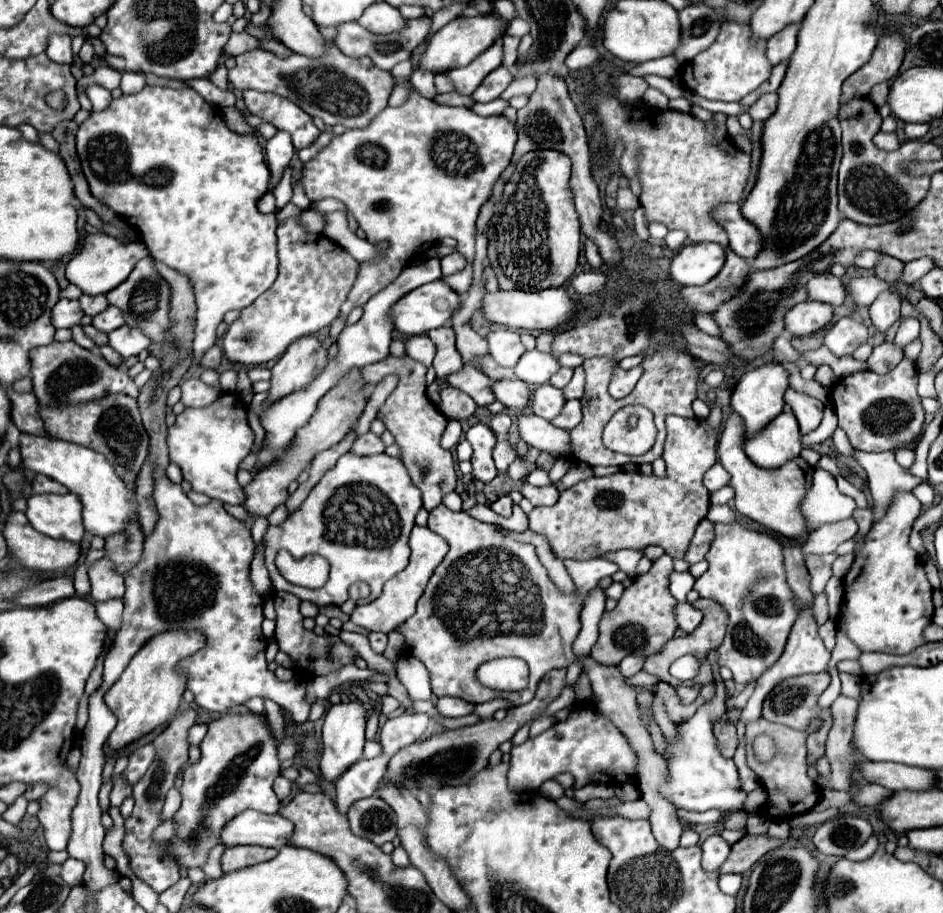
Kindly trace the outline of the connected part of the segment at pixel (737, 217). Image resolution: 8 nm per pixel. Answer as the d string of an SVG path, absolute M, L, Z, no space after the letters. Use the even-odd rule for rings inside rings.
M717 204L713 210L713 220L717 220L729 236L729 248L745 258L753 260L761 248L761 234L753 224L749 224L739 210L739 204Z

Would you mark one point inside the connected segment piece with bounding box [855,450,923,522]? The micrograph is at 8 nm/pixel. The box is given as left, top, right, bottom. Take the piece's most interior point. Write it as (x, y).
(885, 476)

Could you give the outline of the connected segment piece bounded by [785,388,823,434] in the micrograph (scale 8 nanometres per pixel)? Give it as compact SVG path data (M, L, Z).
M789 388L785 394L785 402L791 406L793 414L797 416L803 434L809 434L811 430L815 430L821 424L821 420L823 420L823 402L821 400Z

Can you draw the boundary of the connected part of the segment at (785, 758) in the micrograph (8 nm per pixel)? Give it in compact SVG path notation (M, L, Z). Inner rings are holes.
M765 718L747 724L747 732L745 732L745 740L747 740L747 744L745 744L745 750L747 750L747 766L759 776L761 784L765 786L765 790L769 794L767 796L767 802L769 802L769 814L771 814L771 818L777 818L777 816L779 818L797 816L803 810L807 812L807 810L811 810L817 804L817 800L819 800L817 786L807 776L807 760L805 760L807 748L805 748L805 740L807 740L807 736L811 732L815 732L817 728L821 728L821 724L823 724L823 720L813 720L813 724L807 730L793 730L793 728L783 726L783 724L773 724L773 722L765 720ZM759 734L773 736L775 742L777 742L777 748L779 748L779 754L771 762L767 762L767 764L757 762L755 756L753 756L753 752L751 752L751 742Z

